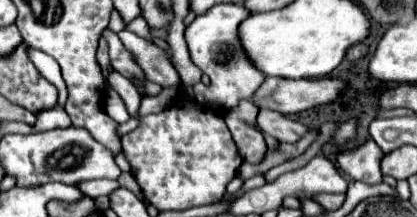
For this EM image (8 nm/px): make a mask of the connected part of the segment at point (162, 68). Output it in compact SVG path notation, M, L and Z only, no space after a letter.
M122 29L118 33L118 37L124 43L124 47L136 57L136 61L140 61L140 67L144 69L144 73L148 75L150 81L154 81L162 87L180 85L180 77L176 73L174 65L168 61L166 53L158 45L152 45L142 37L136 37L128 29Z

